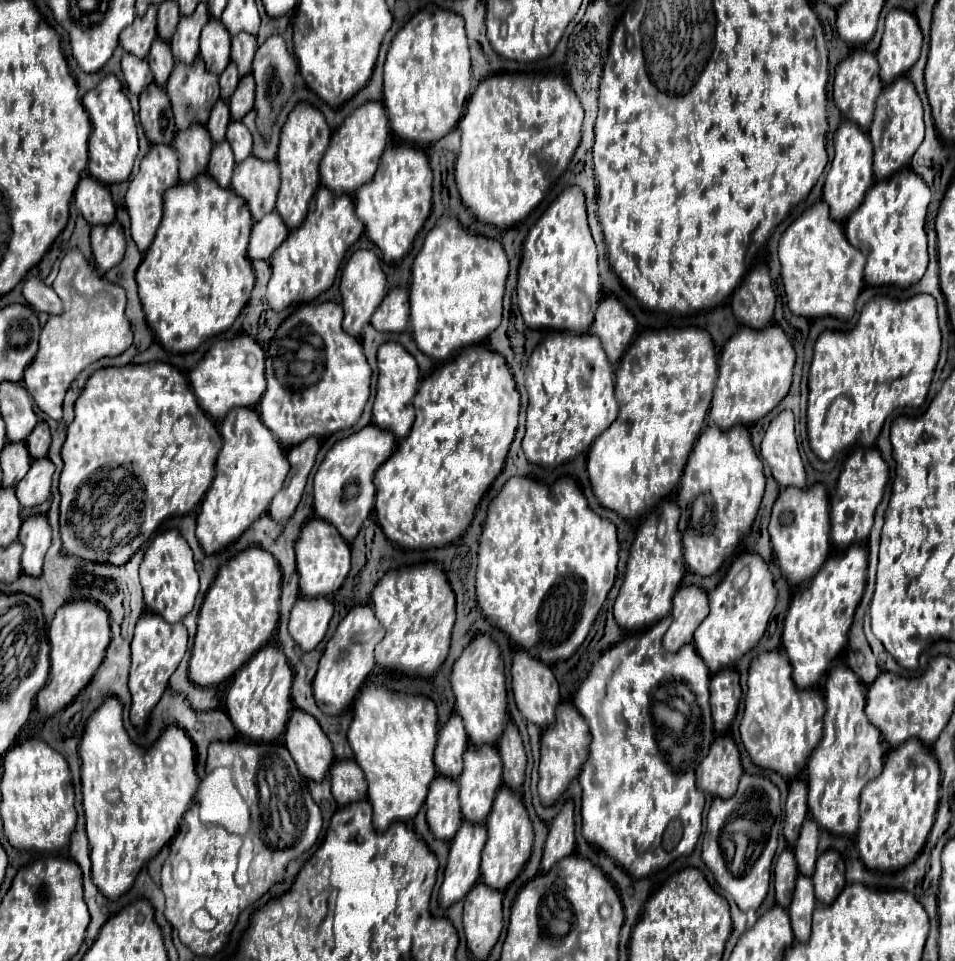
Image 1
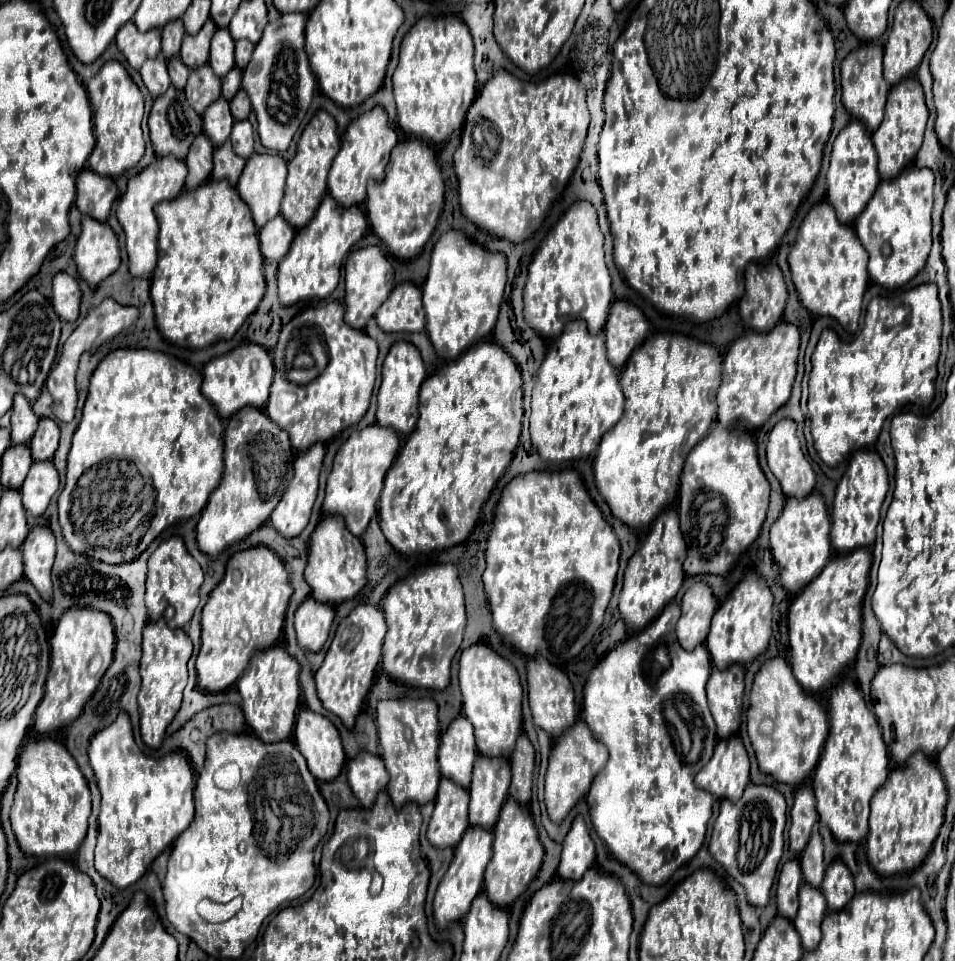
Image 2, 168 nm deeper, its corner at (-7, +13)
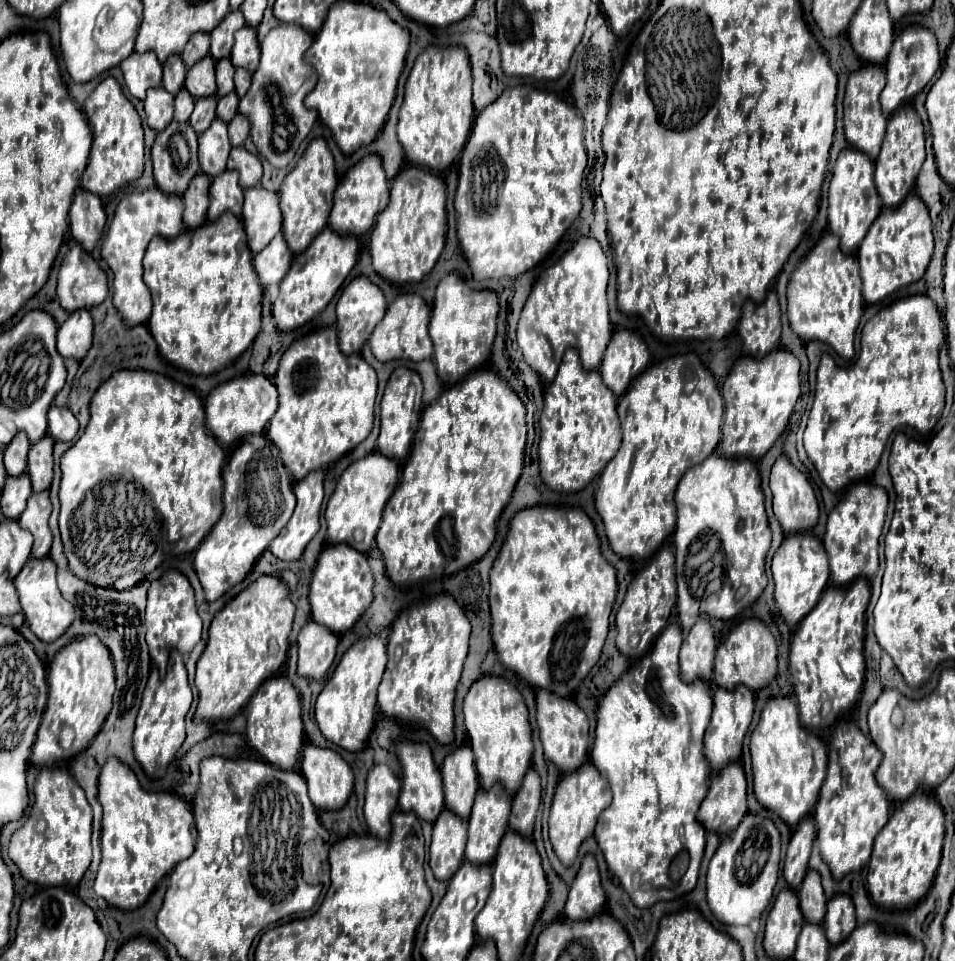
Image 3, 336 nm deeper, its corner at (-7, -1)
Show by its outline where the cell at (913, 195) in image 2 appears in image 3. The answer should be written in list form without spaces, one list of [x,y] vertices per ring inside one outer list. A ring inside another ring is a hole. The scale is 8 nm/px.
[[[911,193],[907,195],[907,199],[903,199],[903,203],[899,203],[899,207],[885,207],[871,225],[867,239],[863,239],[857,251],[857,263],[863,279],[863,299],[867,303],[877,303],[885,299],[889,293],[919,281],[927,271],[931,255],[931,217],[927,207],[919,203],[919,197]]]

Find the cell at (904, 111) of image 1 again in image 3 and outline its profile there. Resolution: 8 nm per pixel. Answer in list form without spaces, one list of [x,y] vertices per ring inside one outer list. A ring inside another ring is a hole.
[[[903,105],[889,117],[883,149],[875,161],[875,187],[883,201],[883,207],[899,205],[915,189],[915,179],[919,175],[923,161],[925,161],[925,137],[921,117],[913,109],[913,105]]]

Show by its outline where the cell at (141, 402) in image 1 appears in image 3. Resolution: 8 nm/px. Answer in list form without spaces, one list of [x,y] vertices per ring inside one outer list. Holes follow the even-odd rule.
[[[135,369],[135,371],[117,371],[117,373],[113,373],[105,383],[101,383],[97,393],[93,395],[91,421],[85,427],[83,435],[79,437],[79,441],[71,449],[65,451],[65,455],[61,459],[63,479],[61,479],[61,489],[59,489],[59,499],[61,499],[59,531],[61,531],[61,539],[63,539],[63,547],[65,547],[65,555],[69,559],[71,571],[79,579],[83,579],[87,583],[93,583],[95,587],[111,587],[111,589],[117,589],[117,591],[125,591],[125,589],[135,587],[139,581],[143,581],[169,555],[195,551],[195,547],[199,547],[203,537],[209,535],[211,527],[219,521],[223,512],[221,491],[223,489],[223,479],[221,479],[223,459],[225,459],[223,449],[219,447],[219,443],[215,443],[215,437],[211,433],[207,435],[203,403],[191,389],[187,389],[185,385],[181,385],[177,381],[171,381],[171,379],[167,379],[159,373],[153,373],[153,371]]]

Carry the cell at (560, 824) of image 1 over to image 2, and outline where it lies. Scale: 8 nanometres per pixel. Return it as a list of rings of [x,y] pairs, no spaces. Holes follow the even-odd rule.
[[[577,815],[571,823],[571,829],[569,829],[565,841],[563,841],[563,851],[561,851],[557,875],[563,879],[575,881],[593,863],[595,863],[595,845],[589,837],[589,831],[585,827],[583,817]]]

